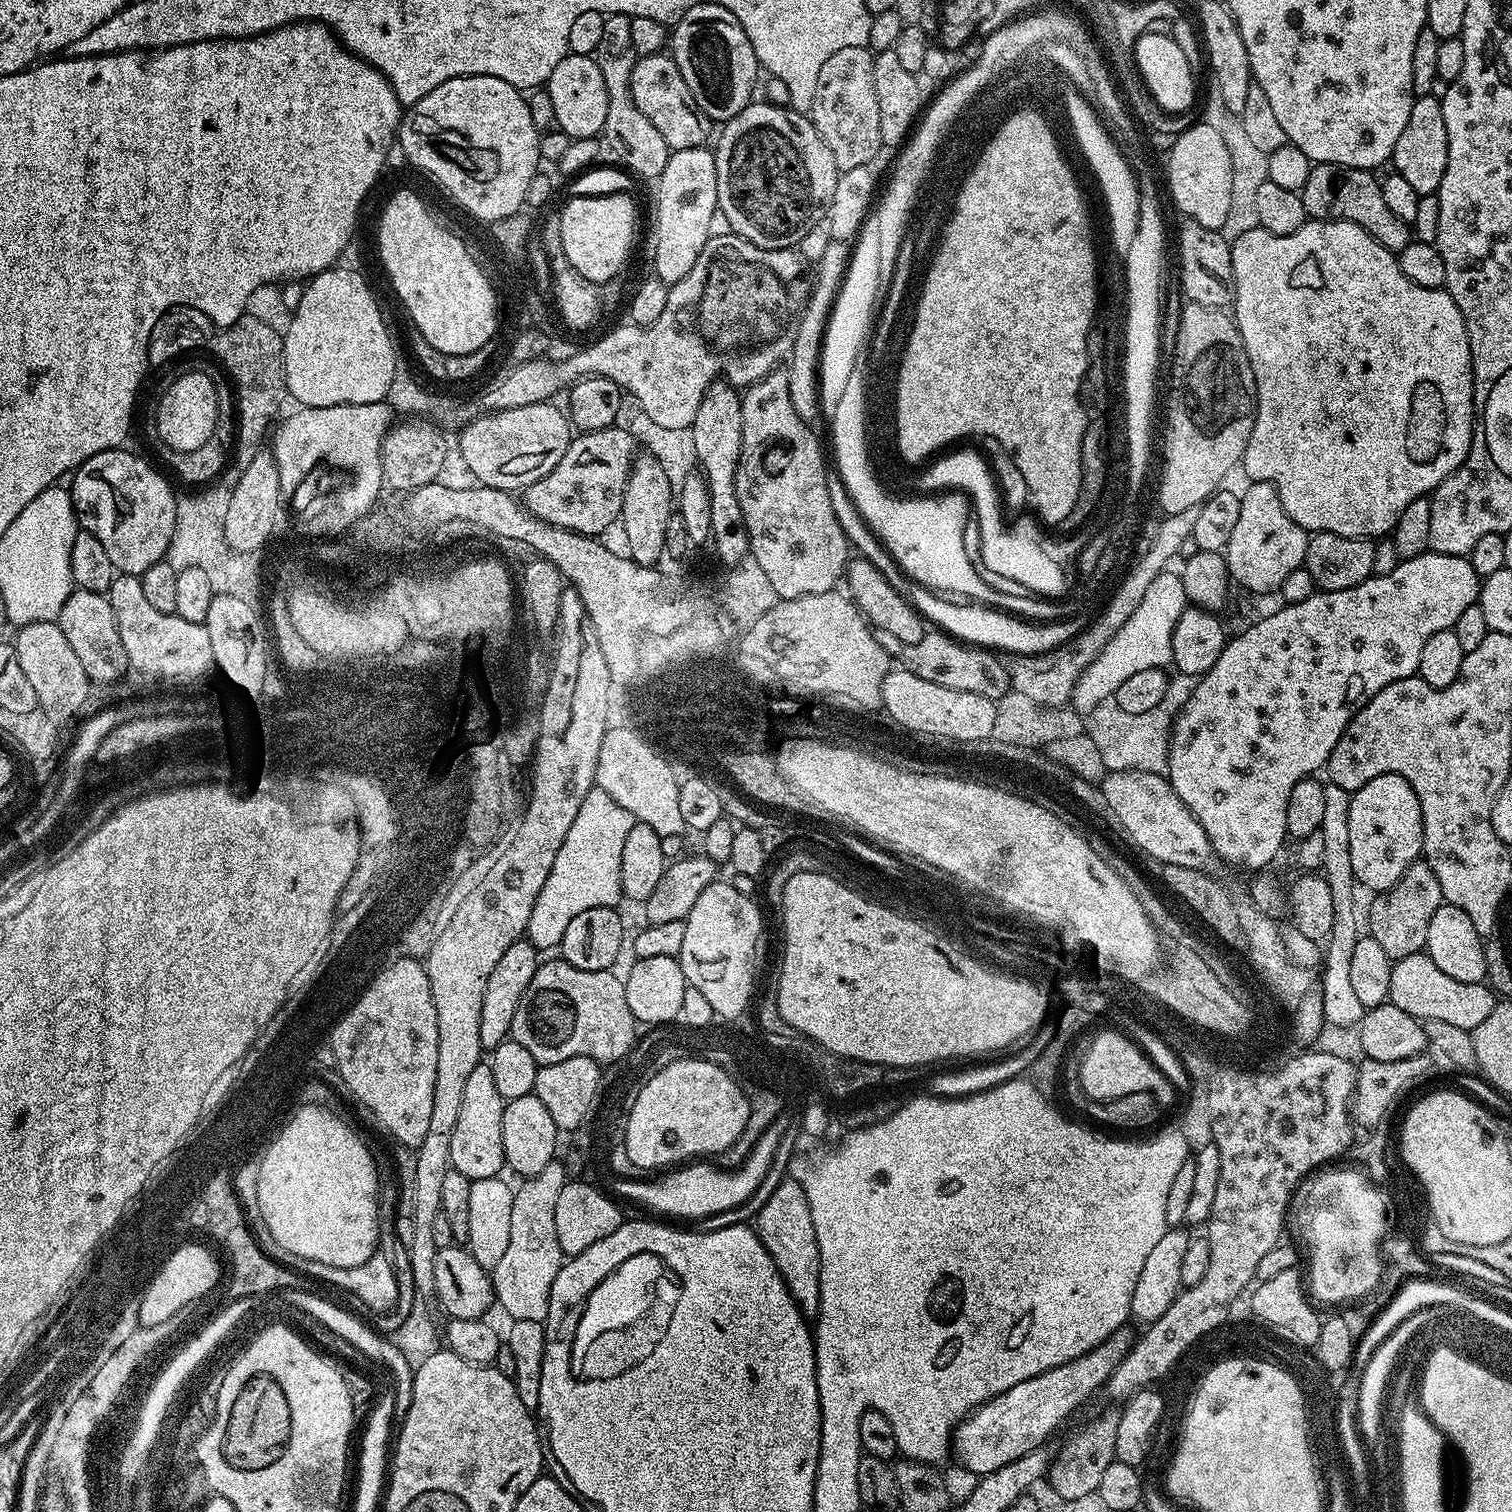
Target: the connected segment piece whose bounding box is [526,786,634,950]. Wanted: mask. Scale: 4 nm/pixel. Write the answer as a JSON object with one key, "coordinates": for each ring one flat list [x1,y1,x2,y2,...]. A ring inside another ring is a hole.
{"coordinates":[[599,786,592,787,590,794,586,794,586,802,582,802,578,818,574,818,566,833,566,842,562,842,562,850,558,850,558,858,554,858,546,886,542,886,542,894,538,894,538,902,534,902,534,910,530,914,526,936,535,948,555,949,562,934,566,934,566,926,570,926,570,921,578,918,582,910,619,905,619,900,622,900,622,845,633,823,630,810,622,810,622,806,618,806,614,798]]}

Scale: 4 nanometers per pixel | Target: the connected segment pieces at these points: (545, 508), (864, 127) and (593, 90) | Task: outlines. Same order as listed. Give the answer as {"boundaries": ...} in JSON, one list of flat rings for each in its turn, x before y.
{"boundaries":[[[616,427,577,435,569,443,562,462,526,490,526,507,533,516,559,528,569,528,583,536,599,537,612,523,620,520,624,491,632,461,638,452,638,441]],[[846,46,830,54,818,70,818,86,810,119,826,142,840,172,854,166,869,166,882,152,882,117,878,114,878,94,874,94,875,55,867,46]],[[567,55,554,66,554,74,550,74,546,85,547,92,554,104,557,129,571,136,573,140,599,137,604,130,608,95,606,82,602,78,602,70,598,70,592,56]]]}

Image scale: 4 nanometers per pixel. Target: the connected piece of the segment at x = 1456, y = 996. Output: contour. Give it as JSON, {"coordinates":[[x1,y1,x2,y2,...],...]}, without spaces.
{"coordinates":[[1415,952,1393,963,1388,1000,1398,1006,1398,1010,1406,1010,1406,1014,1415,1016,1421,1022,1451,1022,1453,1026,1469,1030,1486,1022,1490,1010,1494,1010,1498,1003,1496,993,1483,983,1467,984,1450,978,1450,974,1442,974,1442,970,1438,970,1438,966,1434,966,1434,962,1424,952]]}

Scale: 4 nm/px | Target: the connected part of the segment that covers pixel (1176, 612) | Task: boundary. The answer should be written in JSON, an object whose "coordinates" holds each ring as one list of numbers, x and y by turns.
{"coordinates":[[1166,570,1158,574,1158,578,1150,582,1146,598,1142,598,1138,610,1126,618,1126,626,1122,626,1122,630,1106,642,1102,654,1098,654,1098,658,1094,658,1094,662,1090,662,1088,669,1078,678,1072,691,1071,707,1076,707,1083,714,1091,713,1100,704,1111,701,1126,678,1151,668,1167,669,1172,664,1174,626,1178,626,1178,618,1188,603,1183,579,1177,573,1175,576,1172,570]]}

